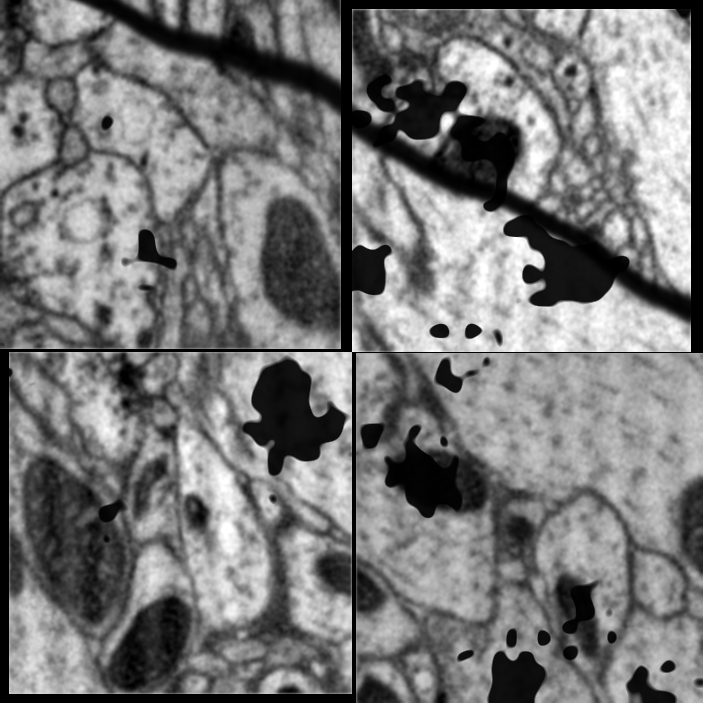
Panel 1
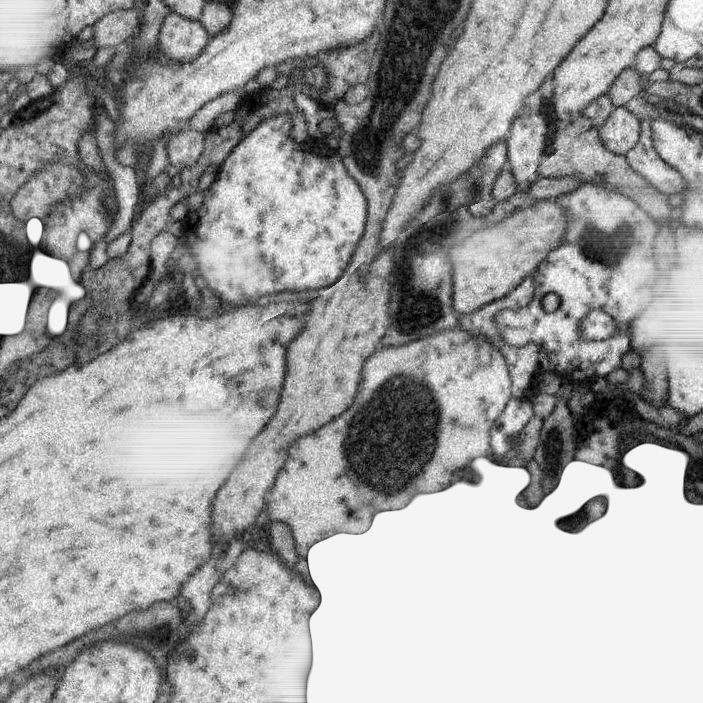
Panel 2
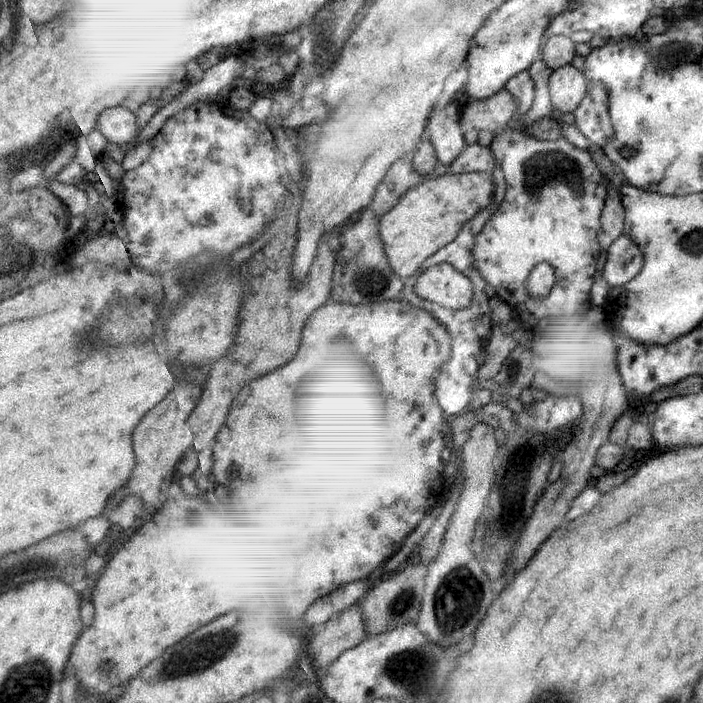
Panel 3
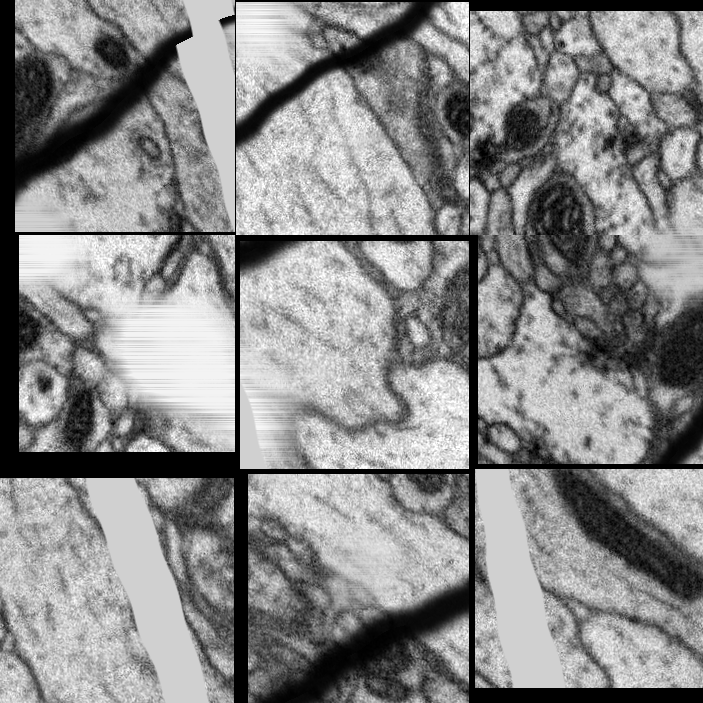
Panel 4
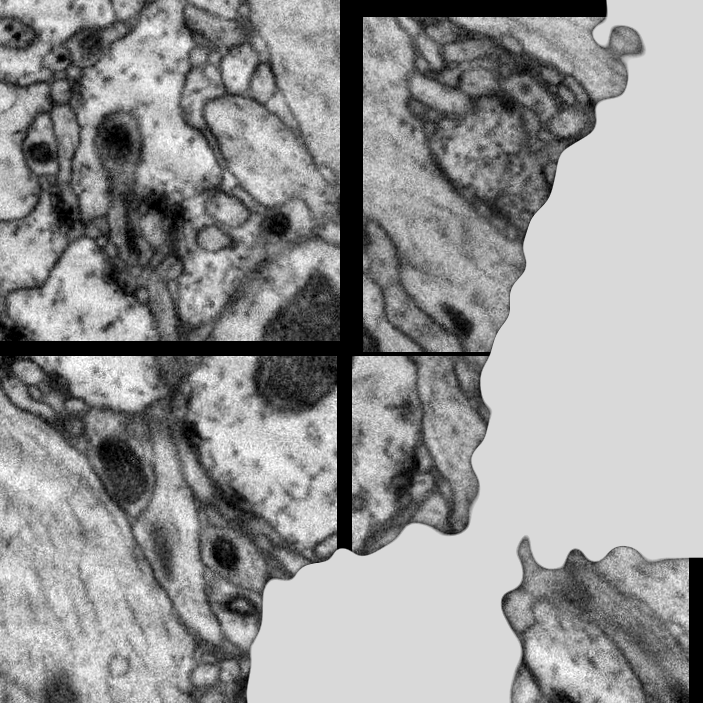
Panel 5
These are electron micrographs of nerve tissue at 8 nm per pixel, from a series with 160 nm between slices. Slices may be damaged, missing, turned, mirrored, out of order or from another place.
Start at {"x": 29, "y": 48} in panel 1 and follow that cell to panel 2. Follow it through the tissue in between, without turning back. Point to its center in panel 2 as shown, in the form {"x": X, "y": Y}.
{"x": 582, "y": 156}

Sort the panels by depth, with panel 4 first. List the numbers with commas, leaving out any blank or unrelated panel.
4, 5, 3, 2, 1

